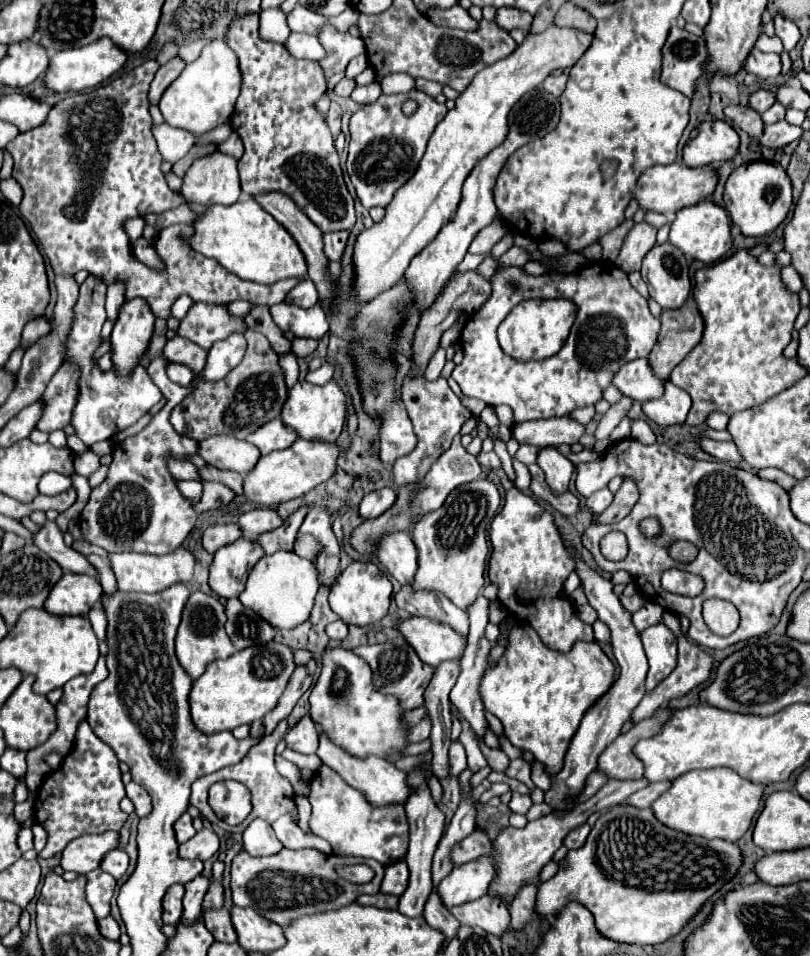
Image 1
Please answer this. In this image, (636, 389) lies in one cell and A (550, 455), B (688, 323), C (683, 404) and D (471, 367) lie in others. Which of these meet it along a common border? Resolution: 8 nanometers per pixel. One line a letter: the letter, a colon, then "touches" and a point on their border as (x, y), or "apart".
A: apart
B: touches (654, 370)
C: touches (658, 396)
D: touches (624, 364)

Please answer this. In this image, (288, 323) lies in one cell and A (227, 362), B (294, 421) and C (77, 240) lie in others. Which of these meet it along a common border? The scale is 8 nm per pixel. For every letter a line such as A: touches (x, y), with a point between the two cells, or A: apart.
A: apart
B: apart
C: touches (277, 303)

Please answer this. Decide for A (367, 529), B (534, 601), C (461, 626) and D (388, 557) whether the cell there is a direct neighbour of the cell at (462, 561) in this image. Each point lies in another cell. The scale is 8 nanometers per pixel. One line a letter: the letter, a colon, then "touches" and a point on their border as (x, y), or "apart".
A: touches (448, 495)
B: touches (488, 543)
C: touches (441, 594)
D: touches (417, 555)

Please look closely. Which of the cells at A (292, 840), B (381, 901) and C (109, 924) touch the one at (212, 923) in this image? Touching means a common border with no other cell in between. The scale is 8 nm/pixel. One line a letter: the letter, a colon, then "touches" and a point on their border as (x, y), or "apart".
A: apart
B: apart
C: apart

